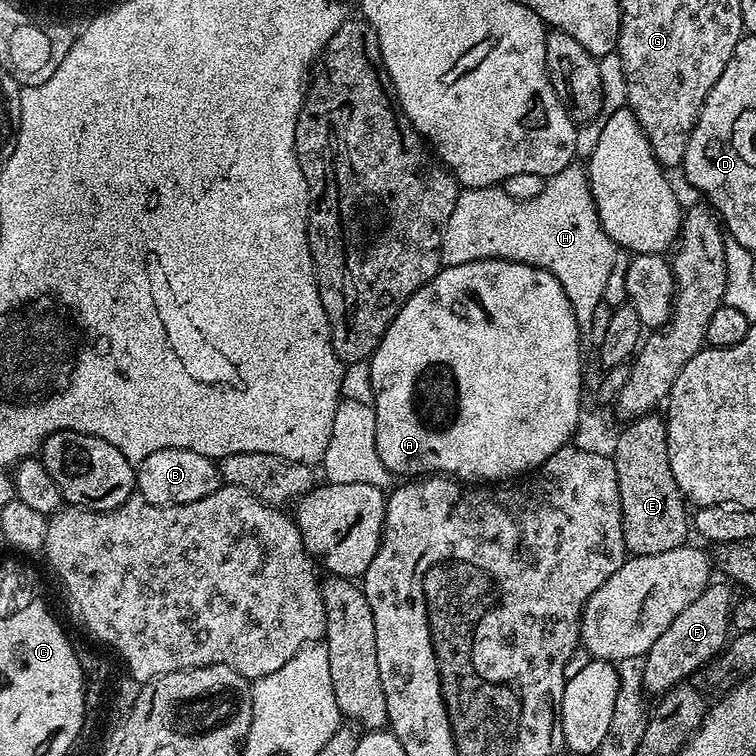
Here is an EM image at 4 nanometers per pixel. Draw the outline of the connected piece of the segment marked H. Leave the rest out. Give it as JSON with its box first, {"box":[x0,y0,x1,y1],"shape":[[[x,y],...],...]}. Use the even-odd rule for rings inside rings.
{"box":[440,166,618,350],"shape":[[[569,166],[558,174],[547,177],[544,192],[538,198],[530,198],[526,202],[518,202],[505,194],[503,187],[464,188],[460,197],[454,202],[454,214],[444,227],[442,246],[440,247],[441,265],[462,266],[475,260],[516,260],[520,264],[534,265],[546,269],[558,278],[562,288],[566,290],[571,308],[575,312],[579,332],[598,350],[602,346],[602,338],[610,326],[613,308],[603,303],[605,285],[610,277],[618,246],[602,230],[596,200],[592,197],[592,187],[588,184],[588,174],[583,167]]]}

